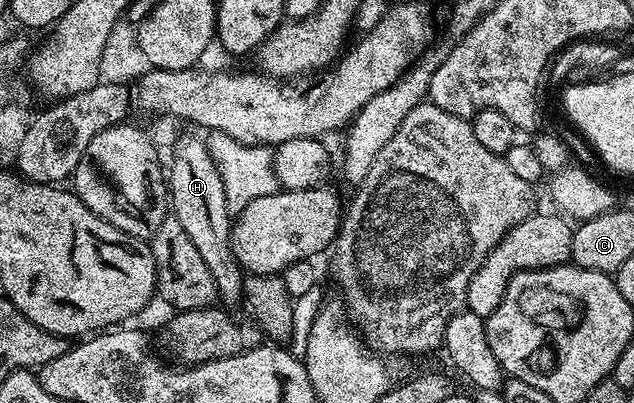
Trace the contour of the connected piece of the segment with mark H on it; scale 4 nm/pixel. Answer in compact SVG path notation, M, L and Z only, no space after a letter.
M186 134L174 142L174 159L168 162L168 202L172 207L172 217L180 220L180 228L188 232L188 240L196 244L196 252L208 264L208 272L212 272L212 280L218 289L221 305L226 308L234 308L242 302L242 279L244 271L239 266L236 256L230 248L230 232L232 229L232 212L224 200L224 182L220 180L220 174L216 172L216 166L210 159L210 153L205 141L194 134Z

